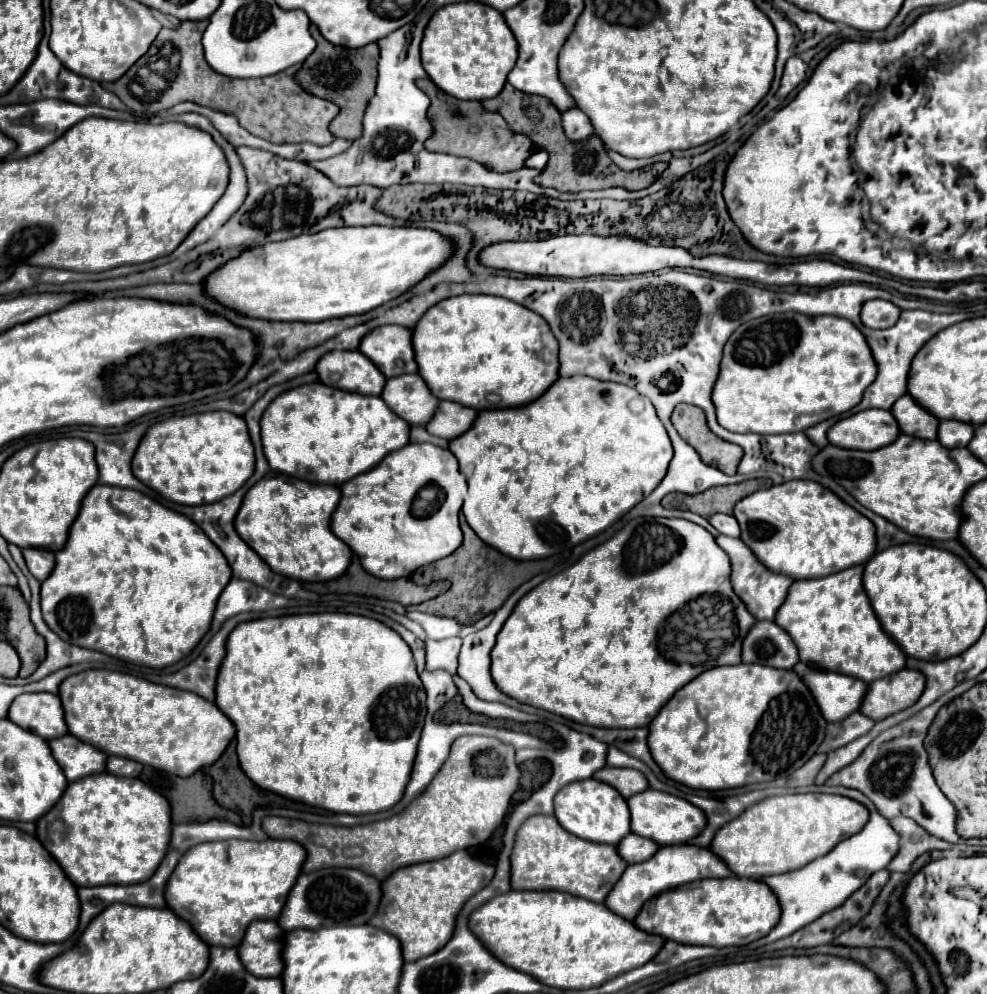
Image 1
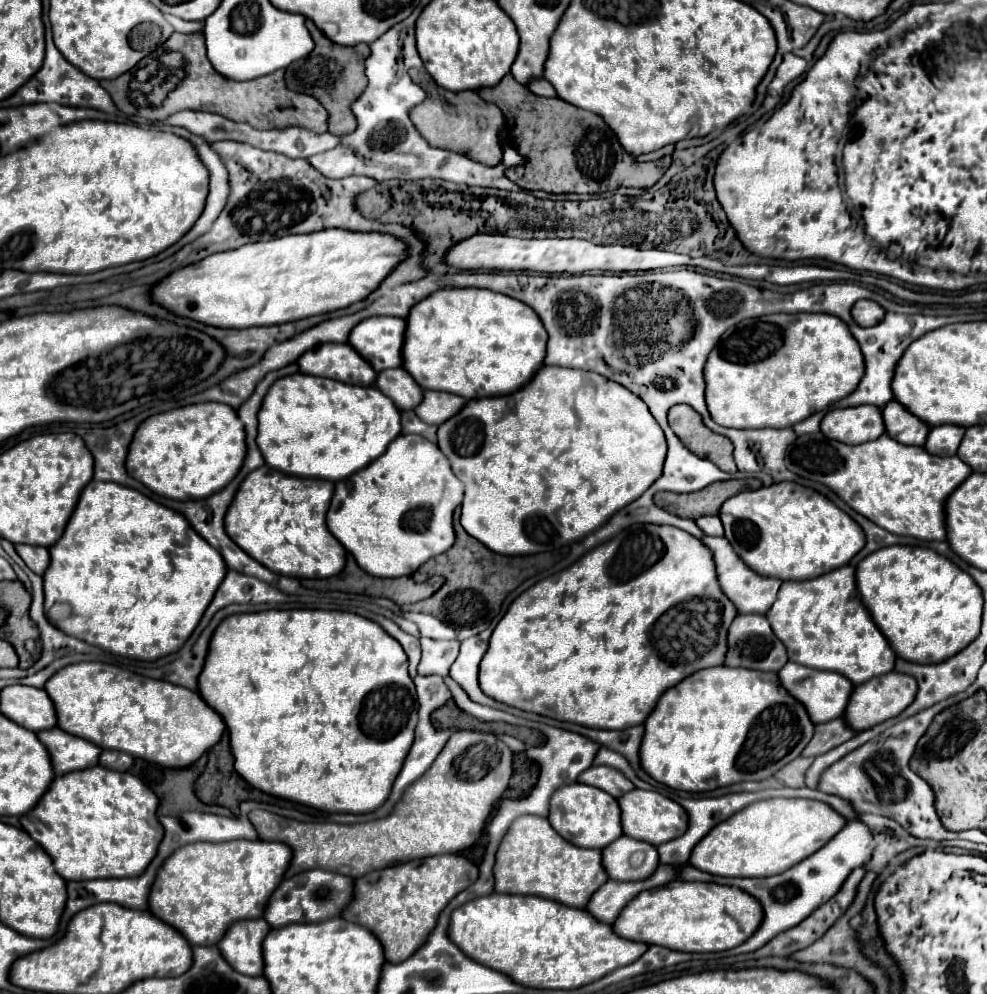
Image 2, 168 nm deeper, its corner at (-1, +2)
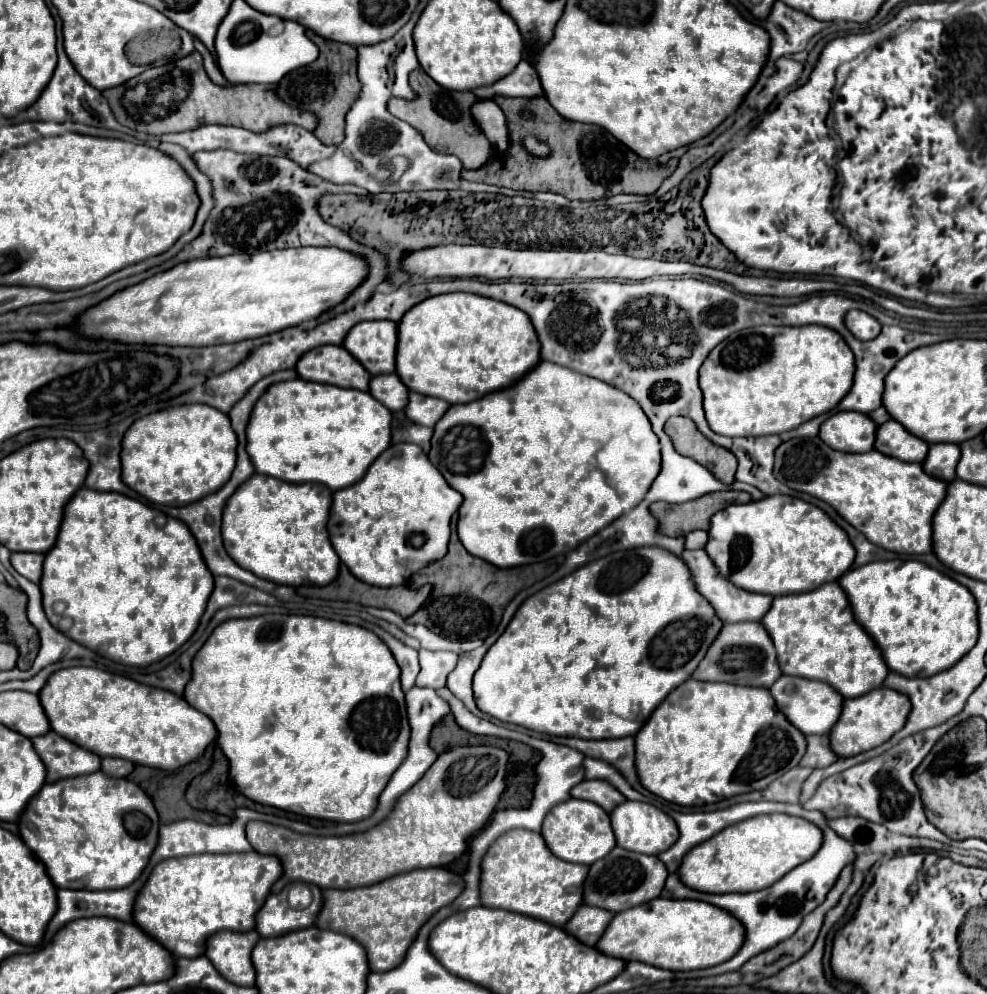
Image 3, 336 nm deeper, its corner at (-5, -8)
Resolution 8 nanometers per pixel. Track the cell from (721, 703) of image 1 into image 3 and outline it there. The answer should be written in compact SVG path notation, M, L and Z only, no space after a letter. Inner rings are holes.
M683 682L655 708L635 736L635 766L641 784L655 796L679 806L705 806L737 794L763 790L783 772L795 768L803 754L805 736L775 708L767 688L723 682Z

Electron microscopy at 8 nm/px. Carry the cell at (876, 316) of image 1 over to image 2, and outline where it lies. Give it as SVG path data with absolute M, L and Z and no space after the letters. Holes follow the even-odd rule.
M859 300L853 306L851 314L853 314L853 320L859 326L865 326L865 328L867 326L875 326L875 324L879 324L885 318L885 310L877 302L873 302L873 300Z

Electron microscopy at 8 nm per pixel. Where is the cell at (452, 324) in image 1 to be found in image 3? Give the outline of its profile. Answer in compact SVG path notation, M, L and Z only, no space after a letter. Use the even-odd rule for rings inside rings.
M439 294L407 310L403 320L397 324L395 372L411 392L435 396L447 400L449 404L467 404L523 378L539 364L539 348L541 346L531 320L519 308L477 294Z

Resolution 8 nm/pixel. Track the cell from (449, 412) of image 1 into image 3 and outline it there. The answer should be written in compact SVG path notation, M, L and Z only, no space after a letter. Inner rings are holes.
M411 392L405 416L415 424L433 428L437 424L437 420L447 412L447 408L449 408L449 404L445 400Z

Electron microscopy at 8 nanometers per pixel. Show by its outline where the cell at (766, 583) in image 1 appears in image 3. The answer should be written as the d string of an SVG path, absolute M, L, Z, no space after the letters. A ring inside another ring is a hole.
M685 550L679 554L683 558L683 562L687 564L687 568L691 570L691 580L697 588L697 592L711 602L711 606L715 608L715 614L719 616L719 620L723 622L743 622L743 620L761 620L767 612L767 608L771 606L773 596L767 594L755 594L755 592L747 592L743 588L737 588L735 584L731 584L729 580L725 580L715 564L709 560L709 556L703 550Z

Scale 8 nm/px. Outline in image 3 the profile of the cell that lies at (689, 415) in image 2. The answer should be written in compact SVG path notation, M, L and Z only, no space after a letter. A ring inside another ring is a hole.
M673 416L665 424L665 432L679 454L693 458L695 462L705 466L723 484L735 482L737 458L733 456L733 452L721 446L715 446L711 440L707 440L697 430L693 420L683 416Z

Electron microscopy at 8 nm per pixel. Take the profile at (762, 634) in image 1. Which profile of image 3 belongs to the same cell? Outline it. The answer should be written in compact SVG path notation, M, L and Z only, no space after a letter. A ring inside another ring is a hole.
M737 622L737 624L723 624L723 632L715 638L715 644L707 650L707 656L699 662L699 668L693 672L691 678L703 682L727 682L739 686L755 686L755 688L769 688L781 676L775 648L763 624L759 622Z

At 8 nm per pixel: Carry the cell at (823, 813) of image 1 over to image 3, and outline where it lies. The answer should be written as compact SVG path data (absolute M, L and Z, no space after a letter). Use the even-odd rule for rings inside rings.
M763 814L749 820L743 820L739 824L733 824L725 828L723 832L715 834L711 840L705 840L703 844L691 848L687 856L683 858L683 864L677 870L679 880L683 884L691 884L691 888L699 888L699 892L753 892L769 888L773 882L777 882L781 876L785 876L795 866L809 860L821 846L823 834L817 826L803 818L787 816L787 814Z

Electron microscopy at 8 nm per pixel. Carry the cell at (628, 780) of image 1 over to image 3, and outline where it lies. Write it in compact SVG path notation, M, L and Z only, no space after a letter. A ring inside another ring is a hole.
M583 780L575 788L571 788L571 796L595 802L605 808L605 812L611 812L615 806L625 802L625 796L605 780Z

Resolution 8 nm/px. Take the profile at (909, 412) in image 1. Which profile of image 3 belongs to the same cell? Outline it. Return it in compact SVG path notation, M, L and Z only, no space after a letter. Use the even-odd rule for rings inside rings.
M889 420L877 428L873 448L891 458L921 464L927 456L929 444L923 442L921 438L909 434L897 420Z

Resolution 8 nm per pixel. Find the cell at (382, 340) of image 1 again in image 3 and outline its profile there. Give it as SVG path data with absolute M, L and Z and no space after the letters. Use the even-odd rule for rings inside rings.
M387 320L357 324L347 332L347 340L343 340L343 348L347 348L373 376L395 372L395 346L397 324Z

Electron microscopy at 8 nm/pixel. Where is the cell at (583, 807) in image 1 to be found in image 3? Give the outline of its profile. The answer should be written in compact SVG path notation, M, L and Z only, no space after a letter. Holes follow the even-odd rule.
M569 798L567 802L561 802L555 808L551 808L551 812L545 816L541 836L545 838L547 848L557 858L561 858L565 862L585 864L585 866L607 856L607 852L611 852L611 848L615 848L615 836L611 830L609 814L593 802L575 800L575 798Z

